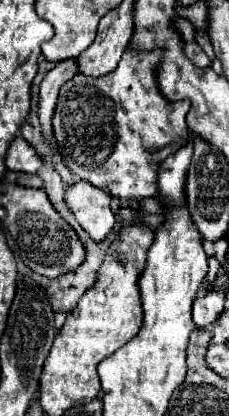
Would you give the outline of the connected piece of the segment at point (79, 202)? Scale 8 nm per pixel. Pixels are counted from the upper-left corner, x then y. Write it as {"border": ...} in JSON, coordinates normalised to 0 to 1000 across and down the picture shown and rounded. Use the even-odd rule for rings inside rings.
{"border":[[[332,435],[279,469],[279,483],[332,531],[419,584],[454,579],[507,536],[480,478],[472,459],[419,454],[384,435]]]}

